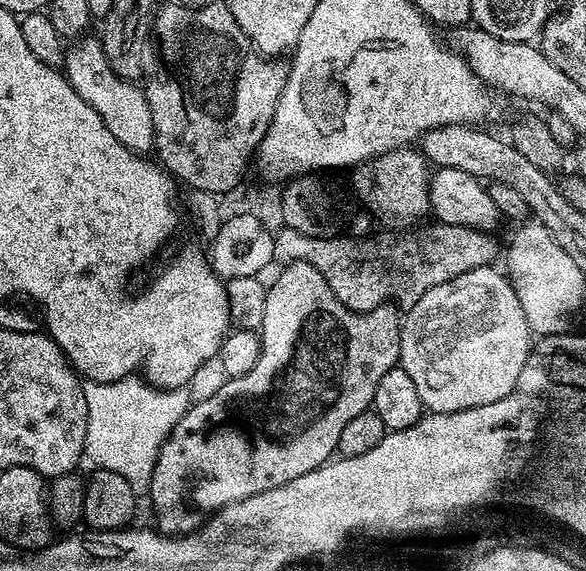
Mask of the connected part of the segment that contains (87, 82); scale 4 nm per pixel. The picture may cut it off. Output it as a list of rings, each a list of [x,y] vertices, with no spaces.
[[[99,45],[68,50],[63,57],[63,72],[69,85],[75,88],[76,94],[85,103],[95,108],[115,139],[142,155],[153,149],[154,125],[144,90],[138,84],[115,74]]]

